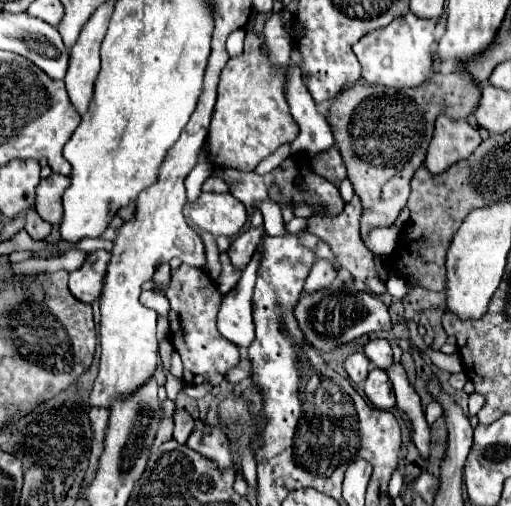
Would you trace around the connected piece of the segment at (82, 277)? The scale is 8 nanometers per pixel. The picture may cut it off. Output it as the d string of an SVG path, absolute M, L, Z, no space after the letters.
M95 250L87 254L81 268L69 272L69 290L81 302L95 302L101 294L101 282L109 264L107 250Z

